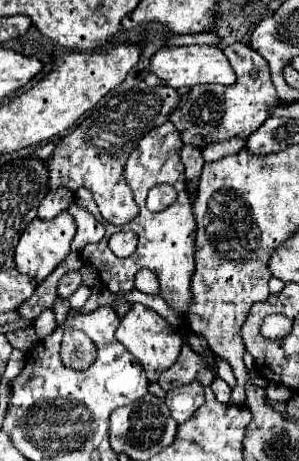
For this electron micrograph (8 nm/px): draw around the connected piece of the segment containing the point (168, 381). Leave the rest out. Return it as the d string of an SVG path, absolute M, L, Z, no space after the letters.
M183 345L179 359L173 363L173 367L169 367L165 373L161 373L159 377L159 385L163 391L171 391L179 385L185 385L189 381L193 381L197 377L197 371L203 369L201 357L197 353L193 353L187 345Z

